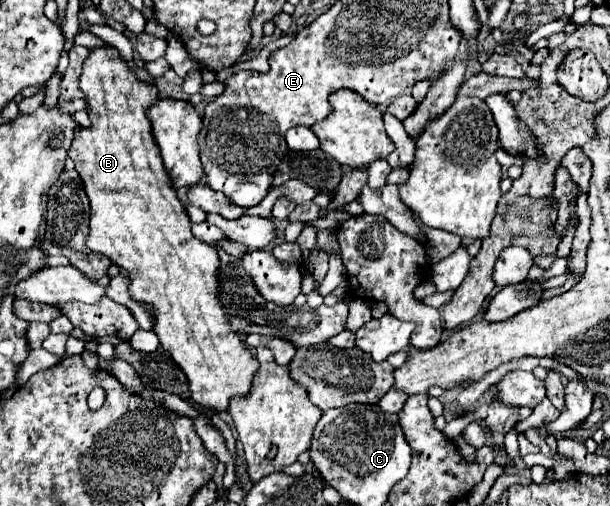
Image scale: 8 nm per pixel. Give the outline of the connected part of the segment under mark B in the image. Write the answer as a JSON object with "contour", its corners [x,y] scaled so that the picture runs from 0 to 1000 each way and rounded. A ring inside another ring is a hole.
{"contour":[[[180,91],[154,95],[138,119],[131,174],[144,190],[144,229],[151,237],[151,253],[125,261],[111,308],[121,316],[148,395],[148,455],[141,486],[151,498],[170,502],[184,522],[210,538],[213,585],[249,609],[249,652],[262,668],[266,692],[275,696],[305,739],[311,794],[351,814],[367,814],[374,810],[380,783],[403,783],[410,775],[423,711],[403,692],[393,660],[380,652],[377,628],[357,593],[357,498],[351,486],[331,482],[315,462],[308,419],[289,387],[279,348],[269,336],[262,296],[249,269],[249,249],[239,233],[239,217],[259,198],[259,178],[226,162],[207,123]]]}

